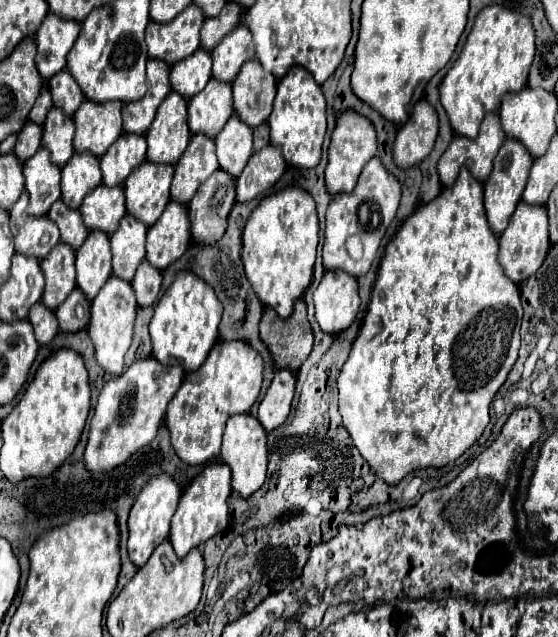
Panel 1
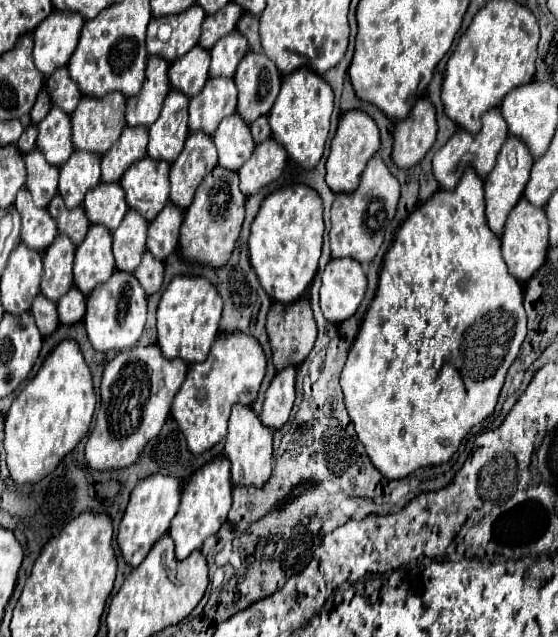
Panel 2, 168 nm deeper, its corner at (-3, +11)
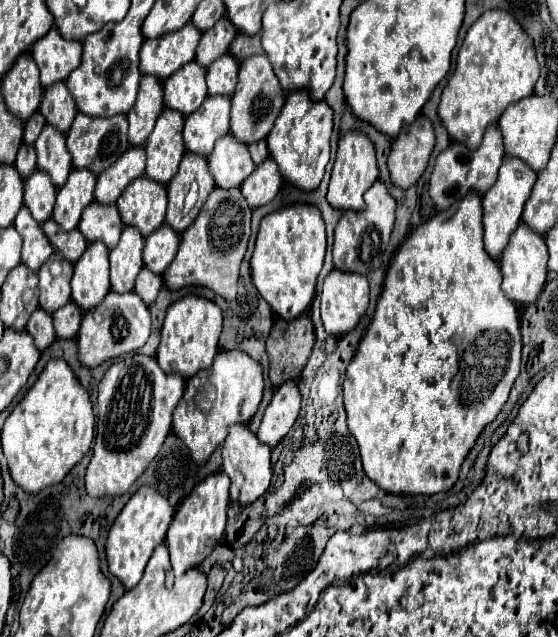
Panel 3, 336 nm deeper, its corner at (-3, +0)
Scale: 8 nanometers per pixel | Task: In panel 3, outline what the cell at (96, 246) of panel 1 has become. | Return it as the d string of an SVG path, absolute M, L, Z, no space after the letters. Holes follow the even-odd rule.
M91 242L85 254L77 260L73 280L71 280L71 298L83 308L95 308L101 304L103 296L111 290L109 284L109 248L101 242Z

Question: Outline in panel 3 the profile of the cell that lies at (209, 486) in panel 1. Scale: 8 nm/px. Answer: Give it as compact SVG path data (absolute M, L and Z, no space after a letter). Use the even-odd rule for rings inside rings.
M223 472L207 476L179 504L165 538L165 544L171 554L171 570L175 576L185 574L193 566L199 566L213 552L225 530L227 508L229 508L229 478Z

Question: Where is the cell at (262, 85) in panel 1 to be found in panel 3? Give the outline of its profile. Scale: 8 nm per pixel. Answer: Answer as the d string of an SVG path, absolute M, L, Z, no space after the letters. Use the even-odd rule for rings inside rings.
M265 54L251 56L241 62L239 68L239 82L233 92L233 106L231 106L231 134L241 140L243 144L251 144L253 140L267 138L273 128L275 118L279 116L285 102L285 92L275 78L275 72Z

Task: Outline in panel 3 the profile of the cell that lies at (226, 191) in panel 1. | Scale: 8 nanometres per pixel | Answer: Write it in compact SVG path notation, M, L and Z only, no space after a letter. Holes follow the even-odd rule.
M213 188L209 198L199 210L195 222L181 232L181 244L175 260L165 270L163 278L167 288L177 290L189 284L207 286L231 300L237 294L239 264L245 256L251 234L251 208L239 188Z

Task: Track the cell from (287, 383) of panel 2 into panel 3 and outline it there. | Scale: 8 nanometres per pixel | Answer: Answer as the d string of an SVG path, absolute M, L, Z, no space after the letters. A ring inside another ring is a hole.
M289 380L275 390L275 396L265 410L259 432L257 432L259 440L265 442L267 446L275 448L281 442L281 438L291 430L291 426L295 424L295 420L299 416L299 408L301 408L299 388L293 380Z

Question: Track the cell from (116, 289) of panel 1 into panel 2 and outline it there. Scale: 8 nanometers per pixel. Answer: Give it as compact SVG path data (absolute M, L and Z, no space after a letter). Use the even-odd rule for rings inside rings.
M115 271L105 285L99 285L89 295L87 313L83 317L83 323L85 323L93 349L123 351L123 349L131 349L137 343L137 339L141 337L143 327L145 327L145 315L147 315L147 295L141 289L135 275Z

